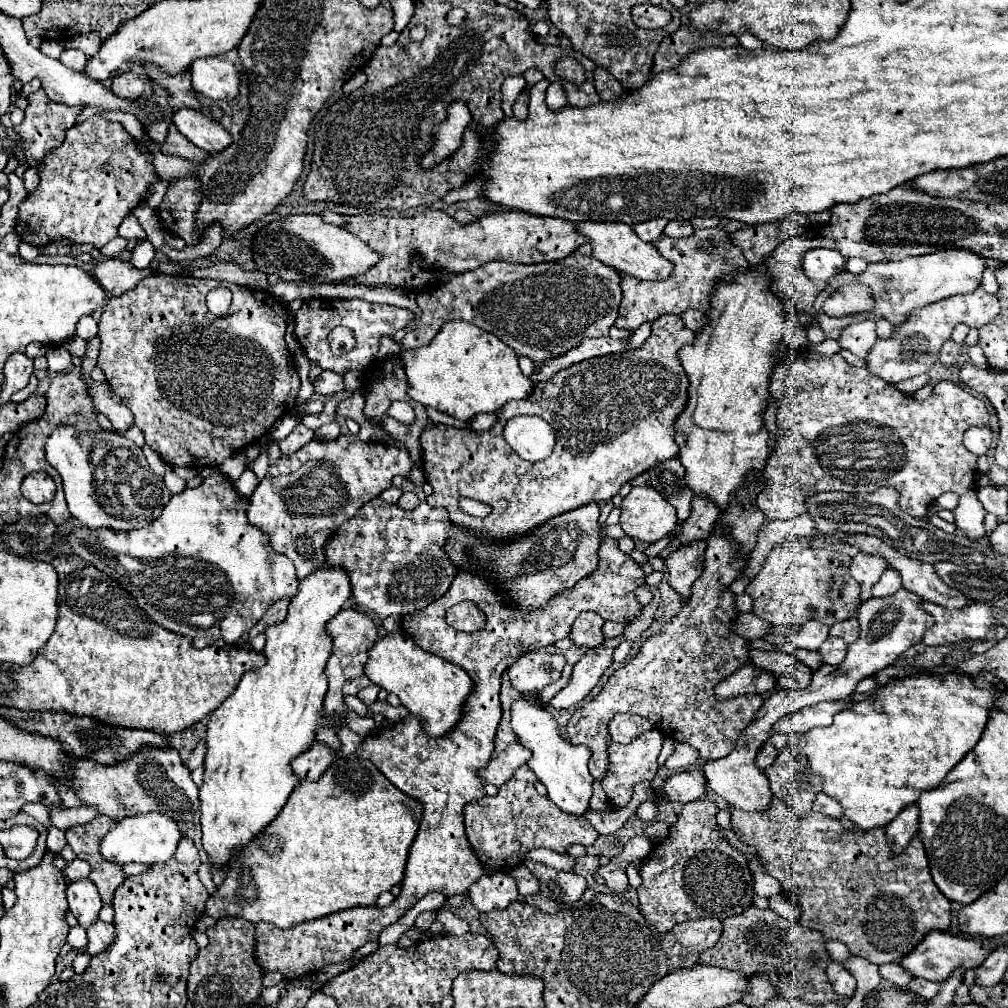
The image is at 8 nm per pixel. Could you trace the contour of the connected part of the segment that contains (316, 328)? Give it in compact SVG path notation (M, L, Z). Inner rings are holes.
M312 298L302 304L302 308L296 314L296 328L294 336L304 348L306 358L310 362L316 362L322 370L332 370L336 374L346 374L348 370L366 370L370 362L374 360L378 352L380 338L384 336L394 336L400 328L404 328L410 320L414 318L412 310L406 308L396 308L388 304L370 304L366 300L332 300L332 298ZM336 326L346 326L354 332L356 346L342 354L334 356L328 342L328 334Z

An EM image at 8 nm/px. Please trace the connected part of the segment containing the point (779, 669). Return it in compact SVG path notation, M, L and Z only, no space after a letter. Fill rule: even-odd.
M752 650L750 652L750 662L760 666L760 668L766 668L768 672L772 672L778 680L778 686L788 688L788 690L806 688L812 680L812 670L788 652Z

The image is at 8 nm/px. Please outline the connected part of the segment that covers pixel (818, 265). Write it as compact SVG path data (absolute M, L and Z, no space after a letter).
M816 248L816 250L808 250L804 256L804 272L812 280L828 282L844 268L846 268L846 258L838 250Z

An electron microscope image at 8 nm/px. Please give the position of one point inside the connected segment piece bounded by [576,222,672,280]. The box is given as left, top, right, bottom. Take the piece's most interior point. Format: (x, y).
(615, 243)

